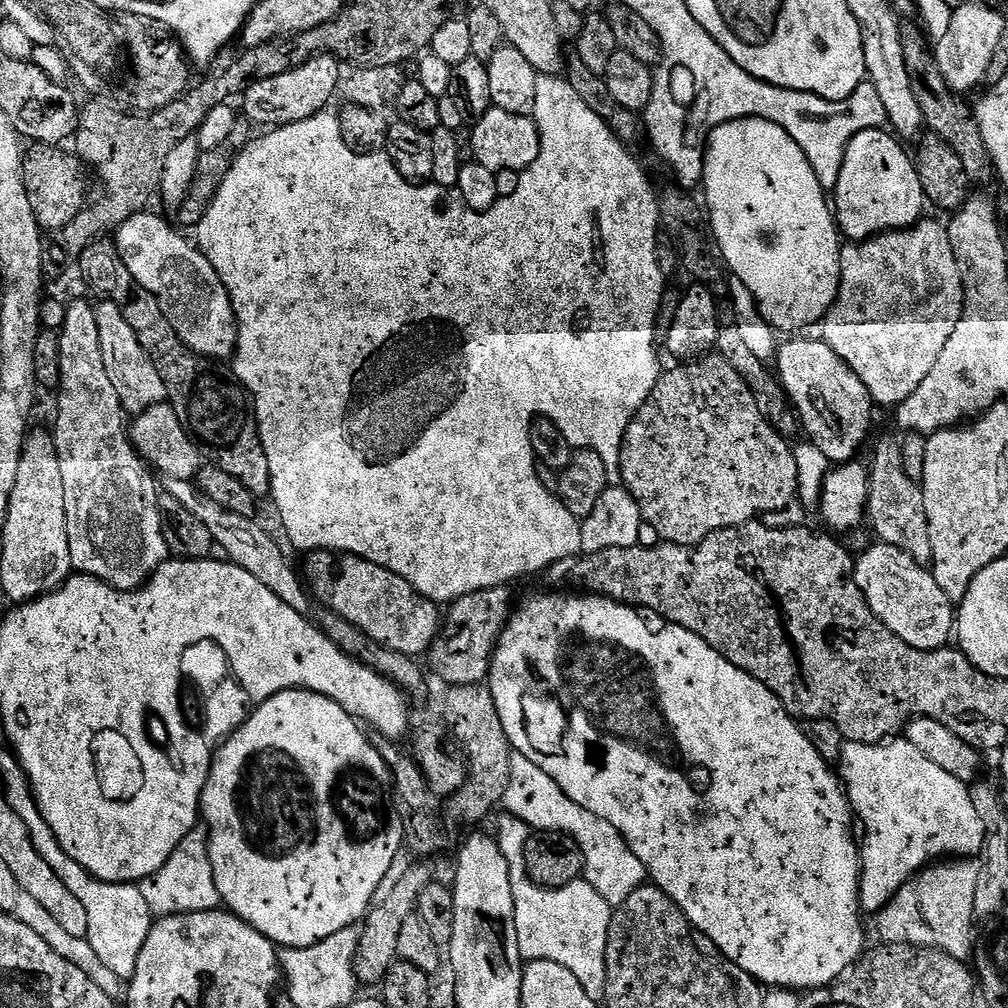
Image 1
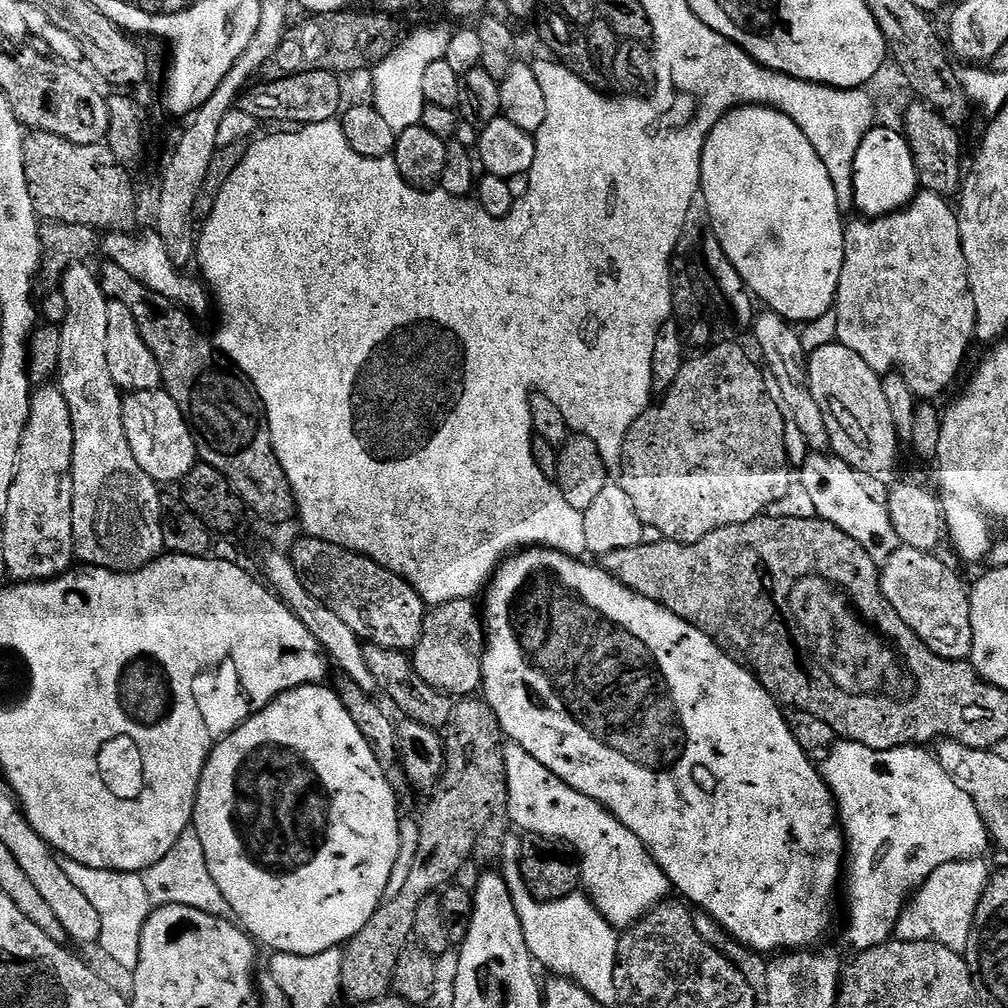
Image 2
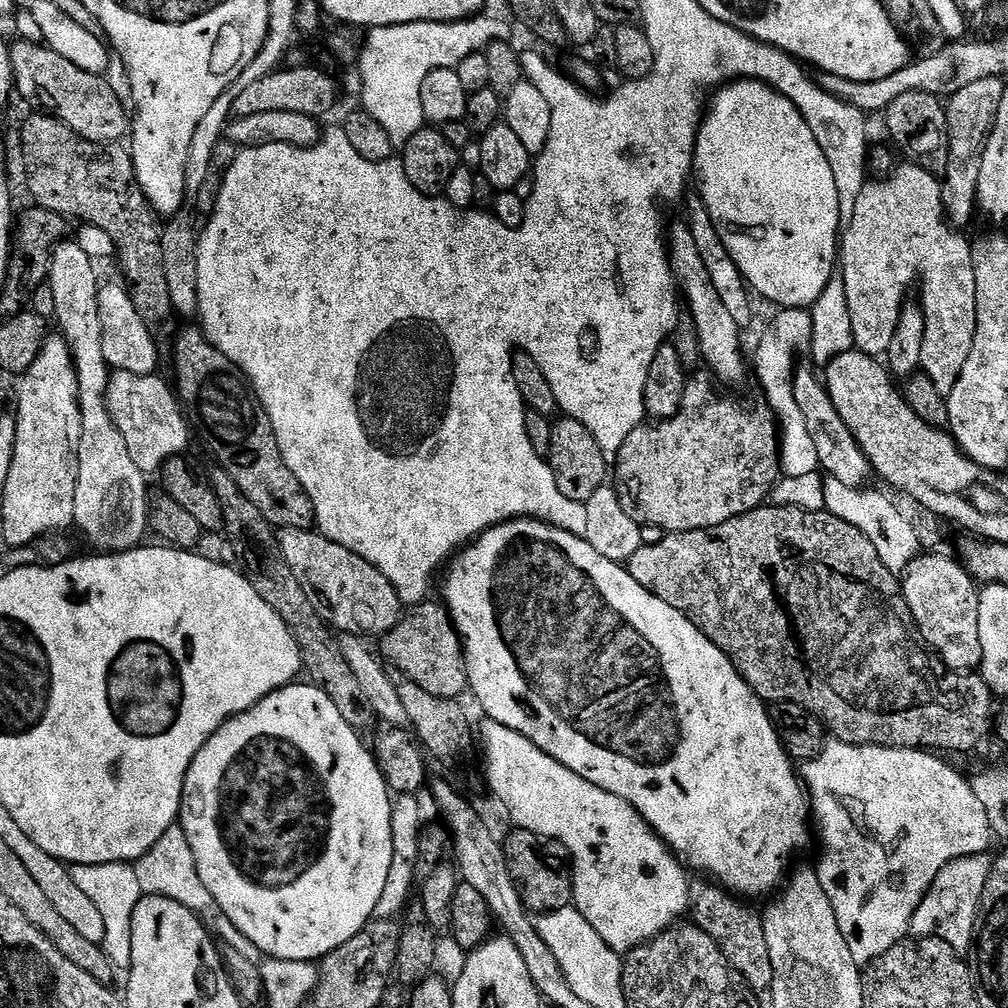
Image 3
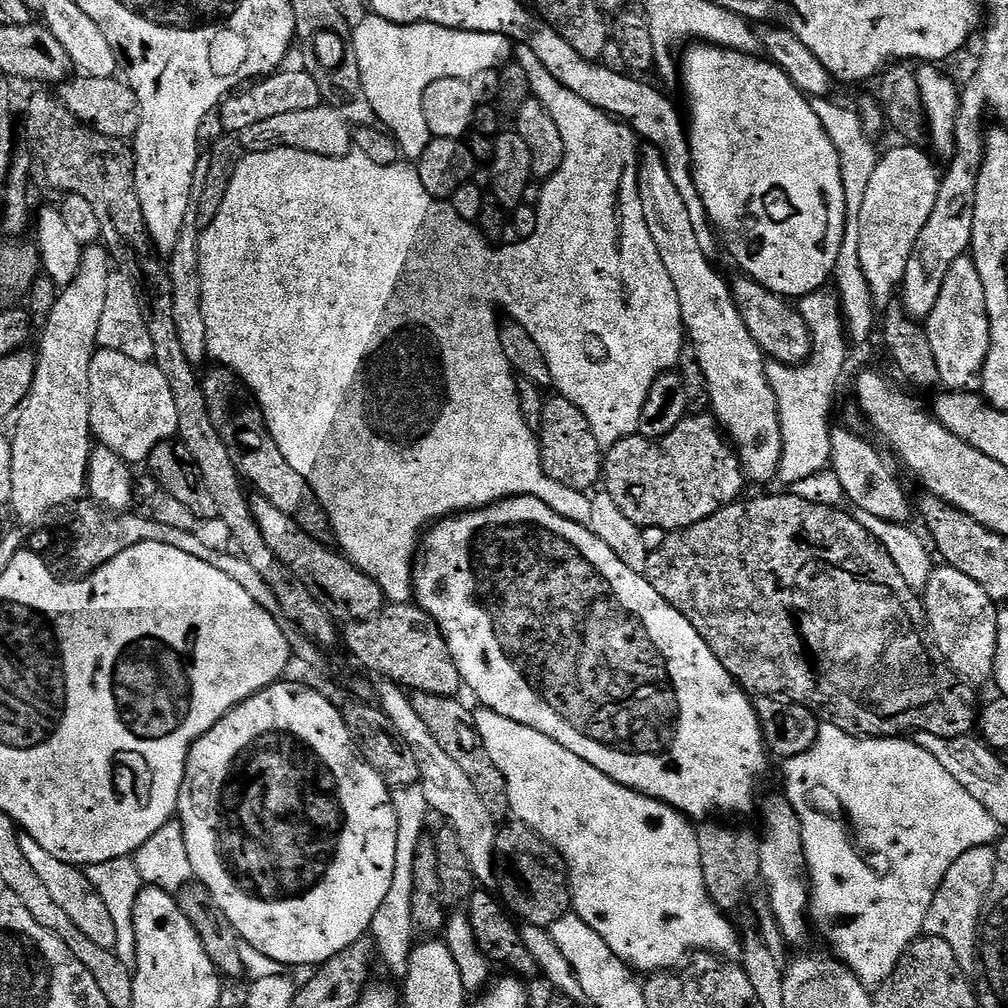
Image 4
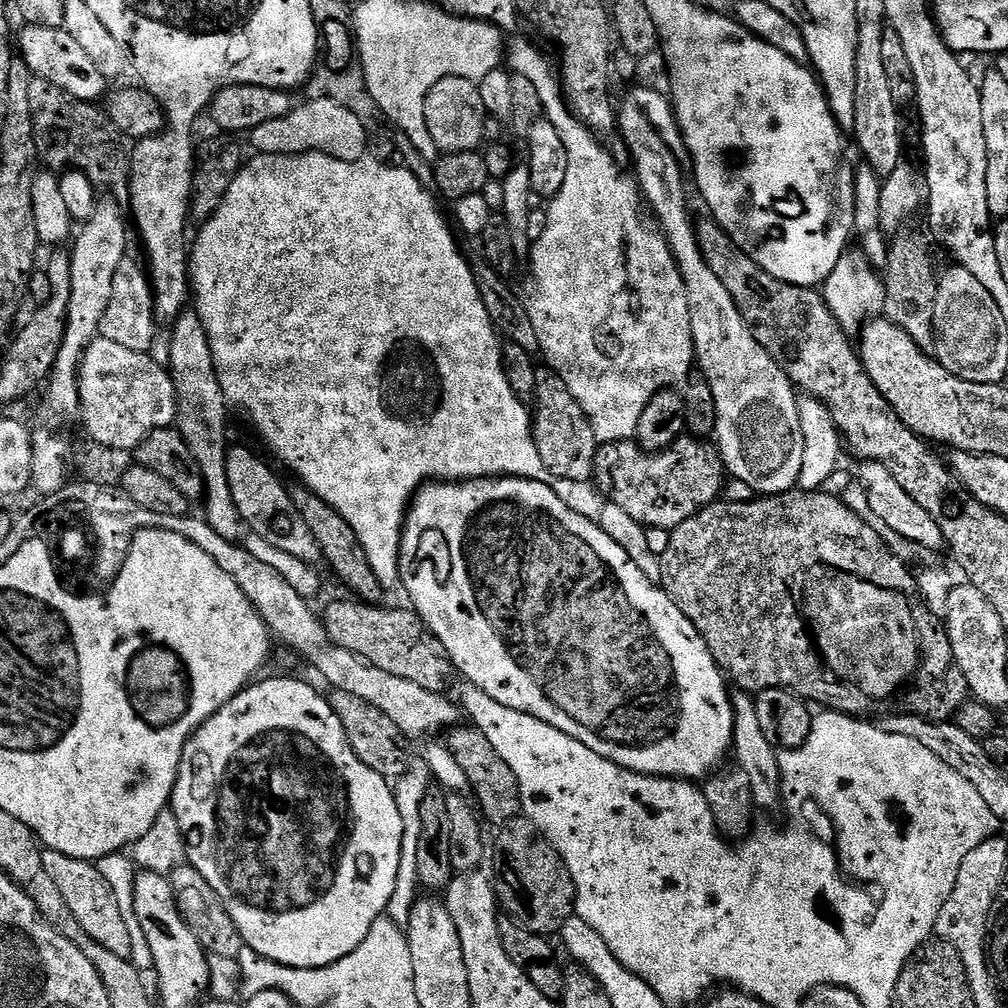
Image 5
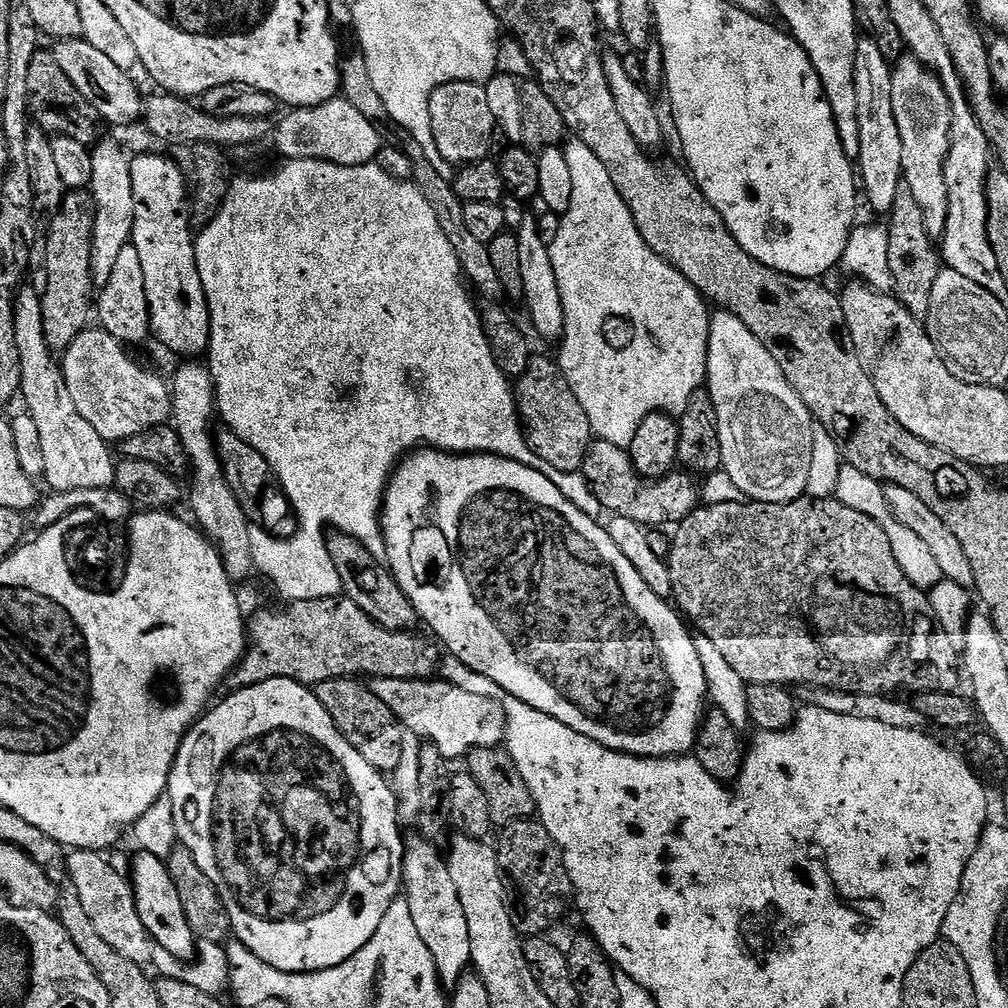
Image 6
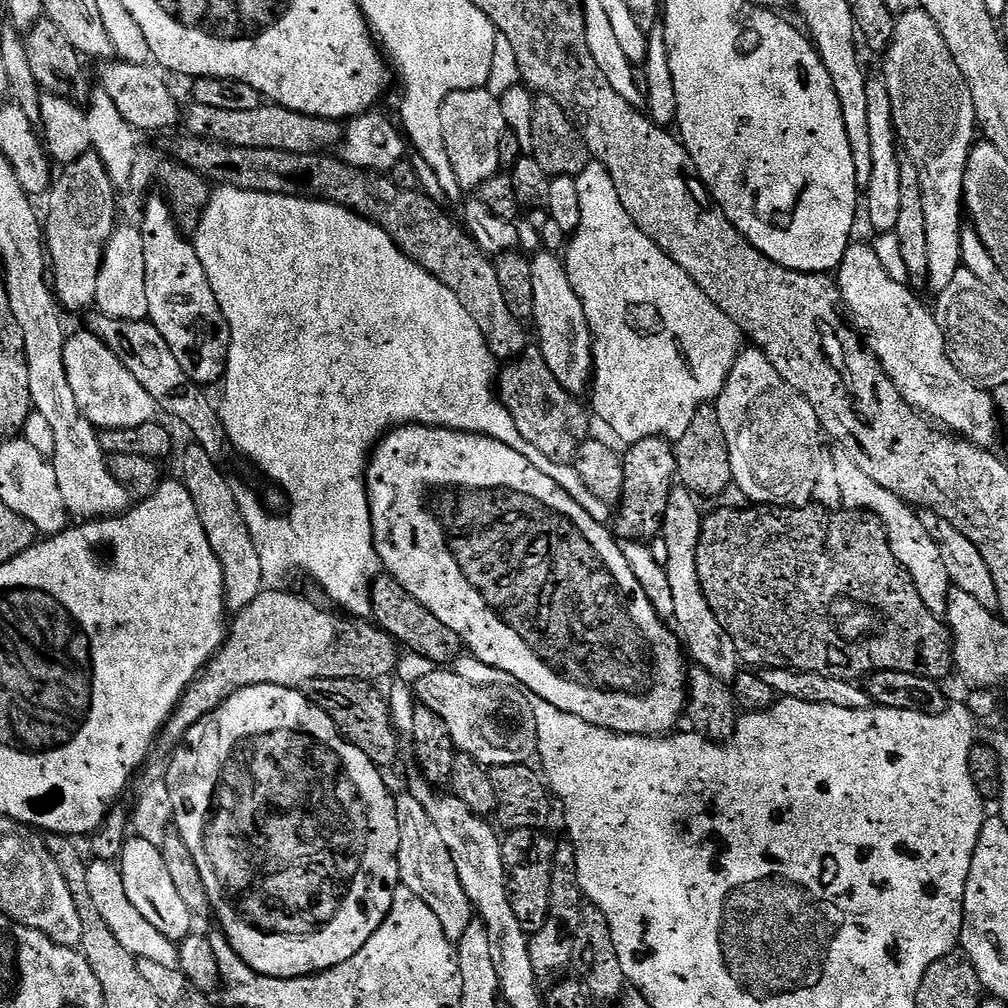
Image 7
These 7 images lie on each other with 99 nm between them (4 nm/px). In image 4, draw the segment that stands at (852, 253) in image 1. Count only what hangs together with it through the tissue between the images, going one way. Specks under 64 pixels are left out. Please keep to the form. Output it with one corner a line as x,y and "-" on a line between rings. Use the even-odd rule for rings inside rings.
900,146
892,148
876,161
874,175
870,178
870,186
866,189
866,199
862,202
862,231
858,242
858,254
862,258
862,270
866,274
868,287
872,289
872,298
877,305
893,303
892,284
901,285
911,252
922,232
930,214
934,211
936,195
939,192
941,173
936,172
937,161
920,146
-
965,255
950,267
937,305
926,319
926,331
930,338
930,350
934,350
934,362
938,362
940,384
948,390
968,390
980,378
980,372
990,350
990,318
986,312
986,290
982,290
982,278
978,278
978,266
971,255

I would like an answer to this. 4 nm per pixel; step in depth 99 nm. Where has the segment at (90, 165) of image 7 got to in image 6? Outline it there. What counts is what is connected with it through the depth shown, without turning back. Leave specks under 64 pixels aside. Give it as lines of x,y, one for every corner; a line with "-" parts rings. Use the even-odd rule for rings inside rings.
69,191
67,195
65,195
63,204
60,205
58,211
53,216
56,217
53,218
52,225
50,225
48,228
48,237
46,237
44,240
44,276
46,279
48,279
48,285
46,285
45,288
42,288
43,302
41,306
45,322
46,342
52,349
53,353
60,354
63,353
64,349
70,346
70,342
74,342
74,338
78,338
78,334
80,332
89,327
90,320
88,320
88,315
91,317
94,312
94,281
92,278
92,231
94,230
94,218
96,217
96,203
92,201
91,191

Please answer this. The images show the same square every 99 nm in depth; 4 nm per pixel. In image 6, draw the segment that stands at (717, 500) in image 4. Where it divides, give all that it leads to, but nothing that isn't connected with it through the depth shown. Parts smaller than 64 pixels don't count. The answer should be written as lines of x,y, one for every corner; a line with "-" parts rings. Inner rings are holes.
593,439
584,459
582,474
605,513
633,519
643,526
679,525
698,507
699,500
696,499
700,492
687,471
673,470
660,479
643,479
632,465
629,453
620,445
605,440

